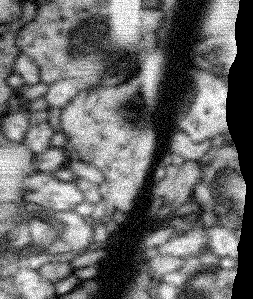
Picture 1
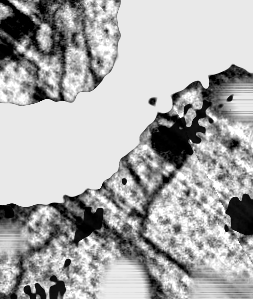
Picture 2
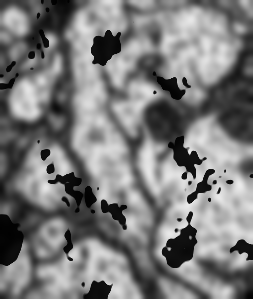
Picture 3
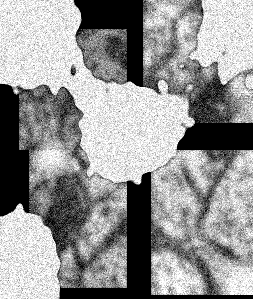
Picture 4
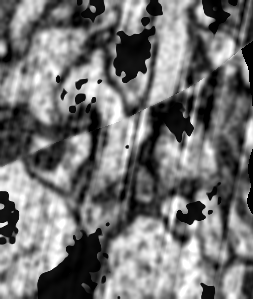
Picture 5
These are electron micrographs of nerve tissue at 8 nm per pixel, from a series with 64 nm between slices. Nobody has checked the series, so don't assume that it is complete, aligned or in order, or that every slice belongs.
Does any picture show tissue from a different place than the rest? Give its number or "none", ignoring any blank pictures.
1

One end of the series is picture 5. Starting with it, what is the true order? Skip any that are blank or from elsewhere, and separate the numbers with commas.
5, 3, 2, 4

